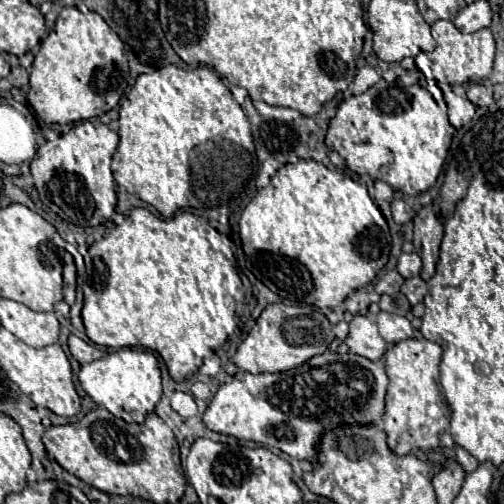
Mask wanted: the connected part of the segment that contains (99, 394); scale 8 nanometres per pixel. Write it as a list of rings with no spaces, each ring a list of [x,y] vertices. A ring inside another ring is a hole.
[[[122,348],[114,350],[100,360],[94,360],[90,364],[84,364],[78,374],[80,386],[84,392],[100,406],[104,406],[114,416],[142,424],[144,418],[154,412],[156,404],[162,396],[162,380],[160,380],[160,368],[158,360],[152,352],[138,350],[138,348]]]

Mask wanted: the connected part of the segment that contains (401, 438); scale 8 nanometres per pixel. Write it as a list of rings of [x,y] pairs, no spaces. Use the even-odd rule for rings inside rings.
[[[416,338],[392,344],[384,356],[390,384],[386,392],[386,408],[380,426],[388,434],[388,444],[396,454],[436,448],[440,436],[448,430],[451,412],[438,384],[440,356],[442,348],[436,342]]]

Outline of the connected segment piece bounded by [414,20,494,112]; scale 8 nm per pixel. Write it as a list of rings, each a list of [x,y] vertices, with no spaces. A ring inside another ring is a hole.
[[[438,20],[432,24],[432,36],[436,40],[436,50],[420,52],[415,58],[417,68],[425,75],[426,68],[432,68],[432,79],[427,79],[426,89],[432,94],[440,108],[446,112],[447,105],[444,100],[442,88],[450,86],[456,96],[467,98],[468,86],[476,80],[484,80],[492,72],[494,62],[494,38],[488,28],[482,28],[472,34],[462,34],[450,20]]]

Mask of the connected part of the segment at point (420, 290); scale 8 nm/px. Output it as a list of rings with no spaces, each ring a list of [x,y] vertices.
[[[412,276],[412,278],[408,278],[408,280],[404,282],[402,294],[408,298],[408,302],[410,302],[412,306],[416,306],[416,304],[422,302],[424,296],[428,294],[428,286],[426,286],[426,282],[424,282],[420,276]]]

